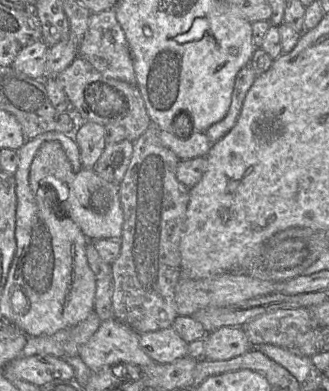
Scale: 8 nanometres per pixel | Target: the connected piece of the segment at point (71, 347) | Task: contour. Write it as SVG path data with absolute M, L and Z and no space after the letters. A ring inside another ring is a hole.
M92 311L79 324L57 331L51 335L28 337L19 357L51 355L58 358L79 356L80 348L86 344L100 326L99 316Z

